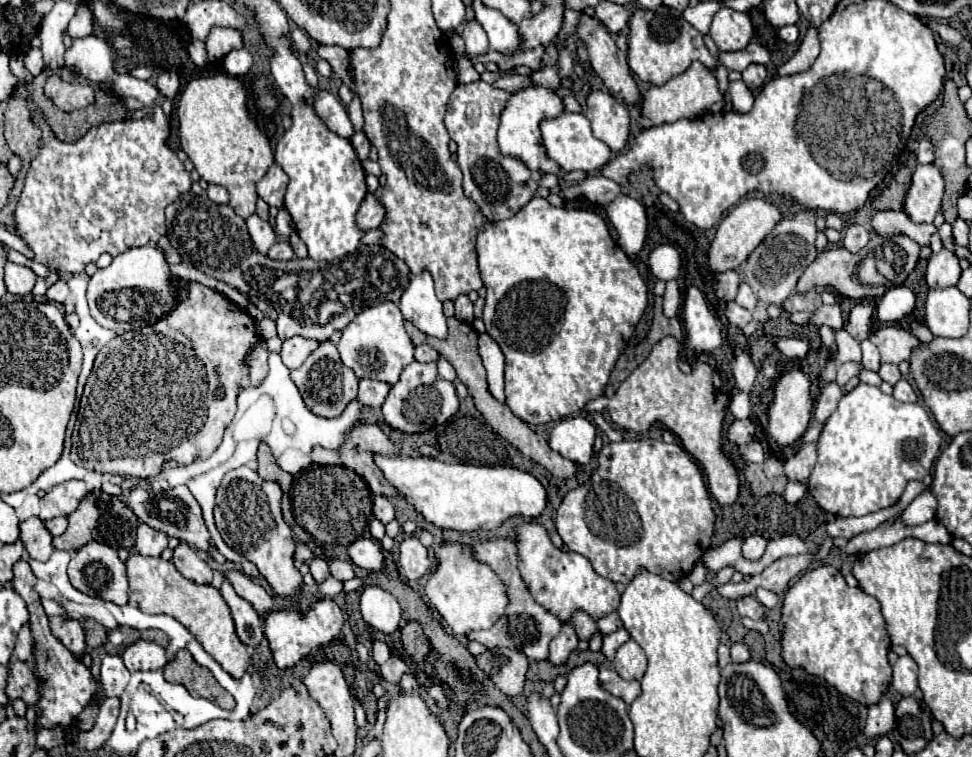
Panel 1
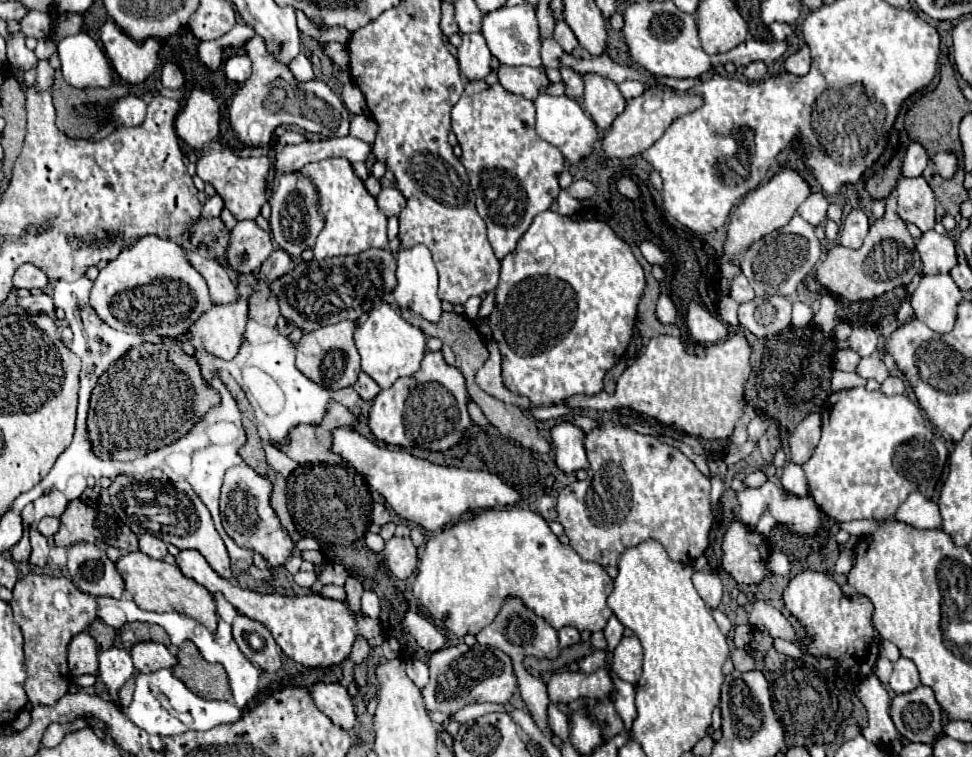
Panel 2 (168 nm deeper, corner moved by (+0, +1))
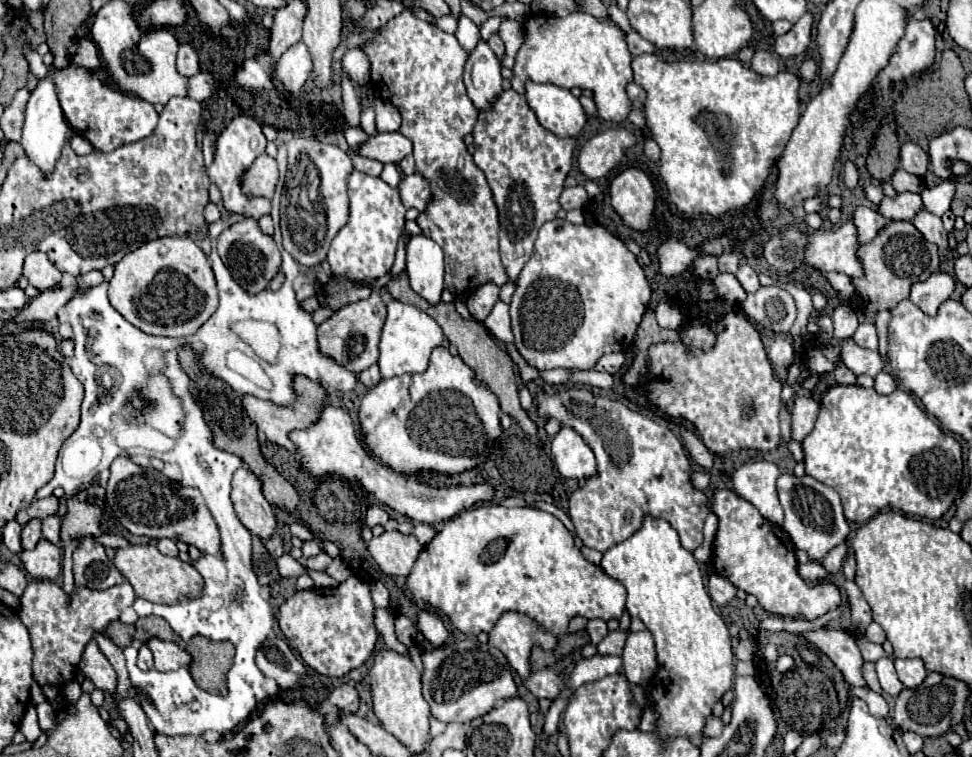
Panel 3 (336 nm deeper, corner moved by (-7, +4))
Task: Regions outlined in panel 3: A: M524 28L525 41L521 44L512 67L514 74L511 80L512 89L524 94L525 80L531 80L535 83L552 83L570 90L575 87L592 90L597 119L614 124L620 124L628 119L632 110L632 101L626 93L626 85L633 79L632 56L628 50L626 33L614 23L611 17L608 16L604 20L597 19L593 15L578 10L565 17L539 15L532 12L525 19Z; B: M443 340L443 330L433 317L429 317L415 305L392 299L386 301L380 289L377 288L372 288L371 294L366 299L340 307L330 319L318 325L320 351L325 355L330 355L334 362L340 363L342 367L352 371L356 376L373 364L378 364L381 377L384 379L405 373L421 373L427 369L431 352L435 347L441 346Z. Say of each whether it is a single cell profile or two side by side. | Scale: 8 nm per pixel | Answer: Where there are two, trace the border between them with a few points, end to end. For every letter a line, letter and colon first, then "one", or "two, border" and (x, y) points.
A: one
B: two, border (388, 301), (386, 305), (387, 312), (378, 342), (378, 363)

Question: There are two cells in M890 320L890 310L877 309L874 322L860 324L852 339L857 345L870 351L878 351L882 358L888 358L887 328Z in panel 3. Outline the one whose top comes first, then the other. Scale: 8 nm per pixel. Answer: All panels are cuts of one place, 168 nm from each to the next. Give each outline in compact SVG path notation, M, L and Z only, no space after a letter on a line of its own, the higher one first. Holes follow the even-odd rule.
M877 309L876 317L874 318L874 325L876 325L878 331L878 352L882 355L882 358L888 358L887 328L890 320L890 310Z
M874 322L860 324L857 331L853 333L852 339L865 349L878 351L878 331Z

